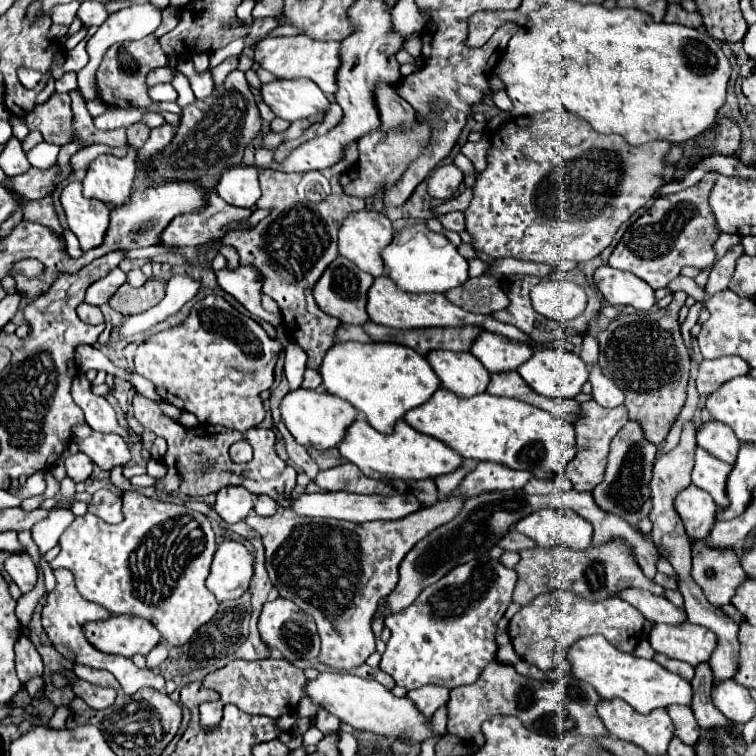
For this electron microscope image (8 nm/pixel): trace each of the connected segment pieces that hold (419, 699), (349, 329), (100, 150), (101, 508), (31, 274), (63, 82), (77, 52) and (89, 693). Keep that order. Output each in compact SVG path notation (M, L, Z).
M423 686L423 688L409 690L407 698L413 700L413 704L415 704L427 718L431 718L431 716L435 714L435 710L439 710L441 706L447 704L447 700L449 700L449 688Z
M341 324L339 328L339 340L355 340L355 342L371 342L371 338L363 332L363 328L359 326L349 326L349 324Z
M93 144L87 146L83 150L79 150L73 158L71 158L71 168L79 170L79 168L87 168L91 164L91 160L95 160L99 154L113 154L113 156L127 156L127 146L125 148L111 148L105 144Z
M103 488L99 492L93 494L91 502L89 502L89 512L99 516L101 520L109 522L109 524L117 524L123 520L123 512L121 512L121 496Z
M23 260L17 264L19 272L23 272L27 278L35 278L43 272L43 266L39 264L39 260Z
M69 72L69 74L65 74L65 78L55 82L55 92L67 94L71 90L77 90L77 74L75 72Z
M85 37L84 41L81 41L76 49L72 50L72 54L67 54L67 62L65 62L67 70L81 70L88 63L89 55L86 51L86 44L89 39L90 37Z
M83 680L71 682L71 690L75 696L79 696L83 702L87 702L93 710L103 710L115 702L115 690L113 688L101 688L101 686L91 686Z

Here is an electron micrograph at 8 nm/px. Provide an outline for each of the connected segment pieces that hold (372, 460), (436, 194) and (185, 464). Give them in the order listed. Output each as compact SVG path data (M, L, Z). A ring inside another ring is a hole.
M363 418L355 420L351 424L351 430L347 430L345 440L339 444L339 452L343 454L343 458L359 466L363 474L373 480L433 480L437 476L455 472L463 464L463 458L455 450L451 450L437 438L417 432L415 428L407 426L405 420L399 420L399 424L395 424L393 434L379 434Z
M439 166L431 178L427 180L427 192L431 198L441 198L441 200L449 200L457 194L459 186L463 182L463 172L455 166Z
M137 394L133 398L133 414L135 418L149 430L153 430L157 436L165 438L169 444L169 450L163 458L165 466L167 466L167 476L159 480L157 488L165 490L165 492L181 492L187 496L209 496L219 492L225 486L245 486L251 494L259 496L271 496L277 504L281 504L283 508L291 506L291 498L287 492L287 480L285 478L297 478L297 472L293 470L293 466L289 466L287 462L283 462L277 452L275 452L275 434L273 430L265 430L265 428L249 428L245 432L237 432L231 428L223 428L223 426L195 426L195 428L183 428L179 422L173 422L171 418L163 416L159 406ZM237 440L247 440L253 446L253 460L247 464L233 464L229 458L229 446Z

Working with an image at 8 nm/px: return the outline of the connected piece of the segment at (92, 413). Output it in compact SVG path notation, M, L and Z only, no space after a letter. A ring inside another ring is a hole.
M79 374L73 380L73 400L77 402L77 406L85 412L85 420L87 424L95 430L95 432L115 432L119 434L127 444L131 442L141 442L141 434L131 436L129 430L123 430L115 418L115 410L111 408L111 404L103 398L103 396L95 396L91 394L91 384L87 382L85 374Z

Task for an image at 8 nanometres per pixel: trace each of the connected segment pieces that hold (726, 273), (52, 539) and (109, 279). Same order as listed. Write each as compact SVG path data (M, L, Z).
M741 244L735 245L733 248L729 248L729 252L713 266L713 270L711 270L711 274L709 274L709 282L707 282L707 286L705 286L705 290L707 290L709 294L715 294L715 292L719 292L721 288L727 288L727 284L729 284L733 272L735 272L735 270L733 270L733 268L735 268L735 260L740 258L744 253Z
M51 510L47 518L39 520L33 528L31 528L31 536L33 542L39 546L41 554L45 554L49 548L57 546L59 536L63 534L63 530L75 520L71 510Z
M113 268L105 278L101 278L99 282L95 282L87 290L87 296L85 296L84 301L87 304L93 304L93 306L105 304L119 290L119 286L125 284L125 280L127 280L127 274L121 268Z

